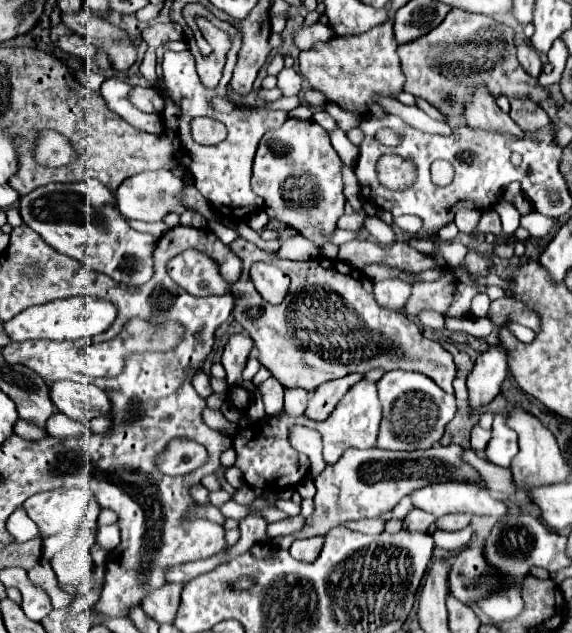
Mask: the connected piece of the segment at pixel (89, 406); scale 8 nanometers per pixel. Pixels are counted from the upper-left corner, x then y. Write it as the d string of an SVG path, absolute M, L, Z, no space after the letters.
M60 380L50 386L50 398L62 414L82 422L88 418L108 416L112 410L112 400L108 394L94 384Z

